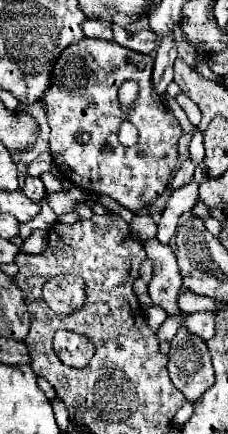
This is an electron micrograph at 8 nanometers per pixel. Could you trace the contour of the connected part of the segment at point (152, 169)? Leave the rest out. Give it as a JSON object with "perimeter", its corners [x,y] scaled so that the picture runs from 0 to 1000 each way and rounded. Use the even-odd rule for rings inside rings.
{"perimeter":[[[355,88],[294,106],[250,134],[224,161],[224,198],[180,226],[224,295],[215,336],[259,396],[303,419],[329,419],[329,429],[399,447],[487,452],[575,488],[618,484],[715,447],[750,401],[776,392],[776,323],[803,304],[776,272],[724,249],[706,226],[671,217],[662,161],[662,129],[557,115],[496,92]],[[610,143],[636,147],[636,161],[601,157]],[[548,184],[610,194],[610,221],[566,263],[531,258],[513,230],[513,194]],[[539,276],[566,276],[610,300],[592,336],[539,336],[513,323]],[[338,304],[382,304],[390,327],[338,327]],[[452,327],[478,327],[504,346],[452,355]]]}

